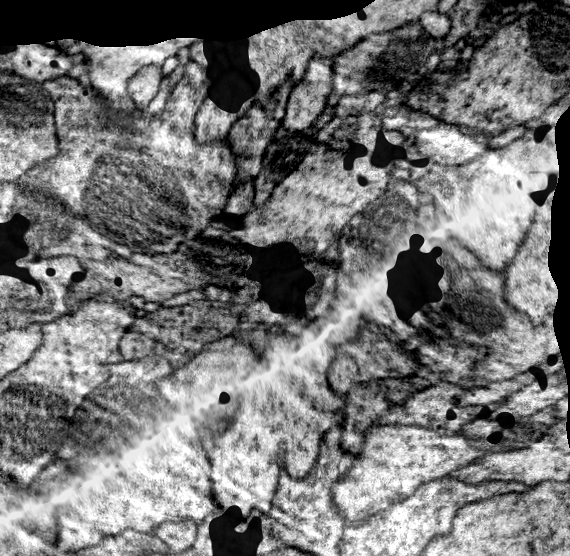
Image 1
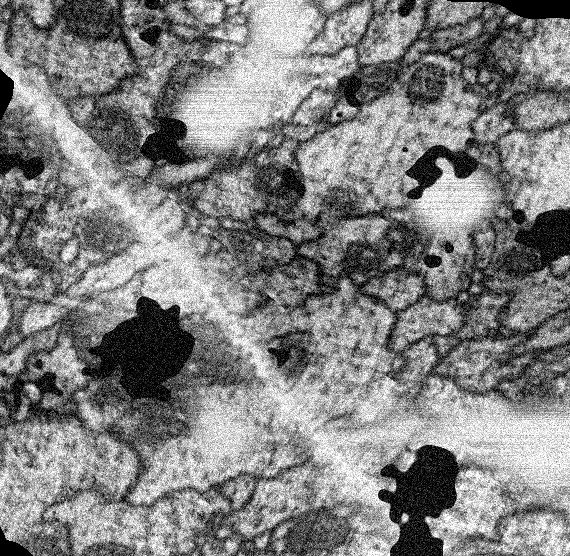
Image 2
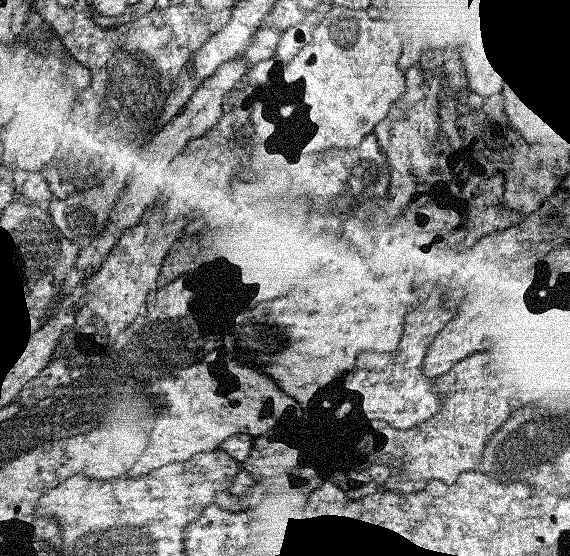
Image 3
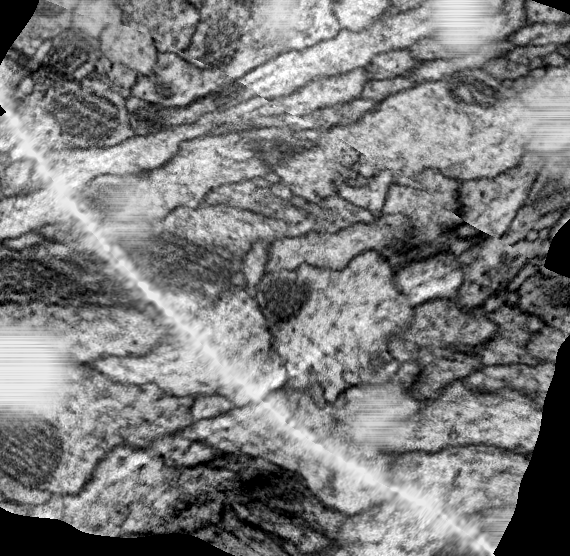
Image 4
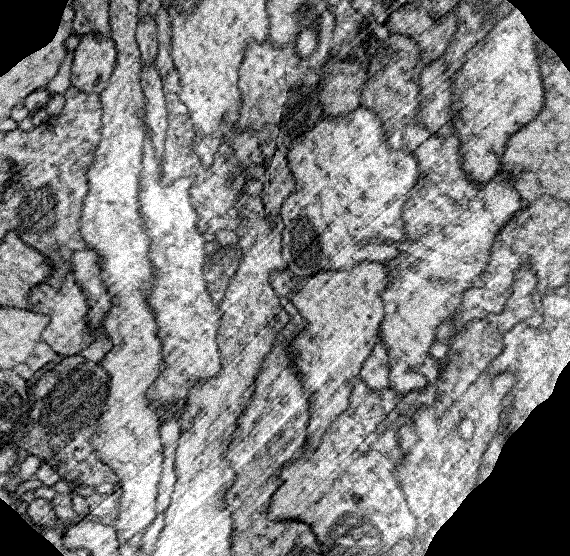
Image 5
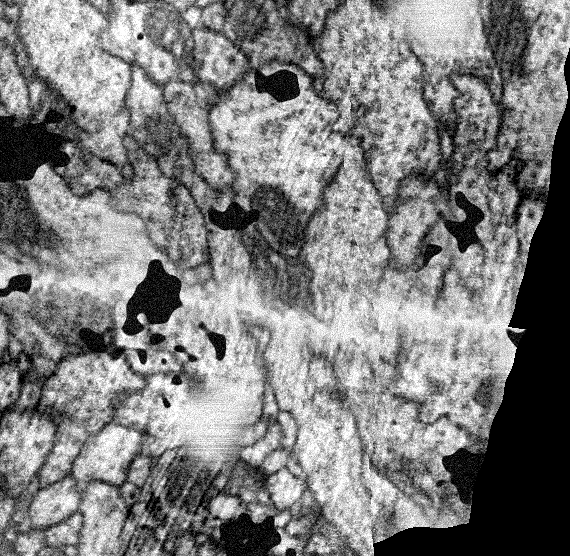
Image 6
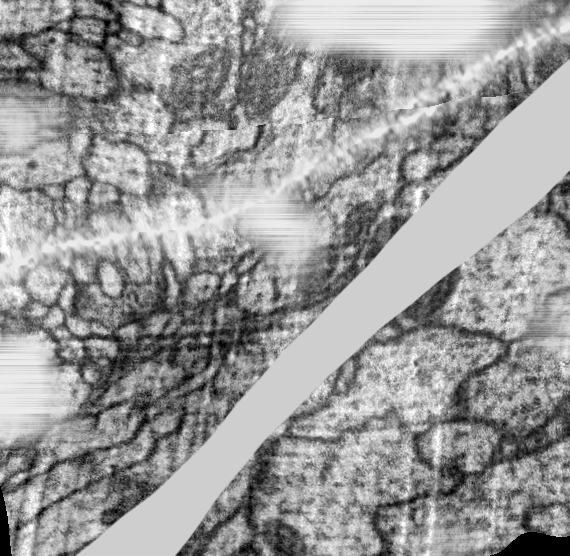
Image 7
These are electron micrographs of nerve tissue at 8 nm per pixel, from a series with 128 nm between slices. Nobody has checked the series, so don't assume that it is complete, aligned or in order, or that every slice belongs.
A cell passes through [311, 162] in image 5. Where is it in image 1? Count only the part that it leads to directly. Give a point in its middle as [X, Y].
[285, 398]

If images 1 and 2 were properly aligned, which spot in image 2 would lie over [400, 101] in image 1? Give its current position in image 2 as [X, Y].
[474, 57]

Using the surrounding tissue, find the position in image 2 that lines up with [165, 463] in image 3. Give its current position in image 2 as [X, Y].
[178, 488]

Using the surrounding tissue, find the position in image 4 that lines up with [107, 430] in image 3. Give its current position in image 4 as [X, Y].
[77, 317]

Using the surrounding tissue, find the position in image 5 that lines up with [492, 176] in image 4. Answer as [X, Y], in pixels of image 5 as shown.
[273, 26]

